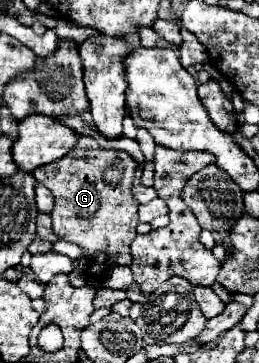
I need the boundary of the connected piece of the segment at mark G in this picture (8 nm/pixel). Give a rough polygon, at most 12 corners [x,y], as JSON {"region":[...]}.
{"region":[[78,136],[34,174],[94,282],[132,262],[138,162]]}

